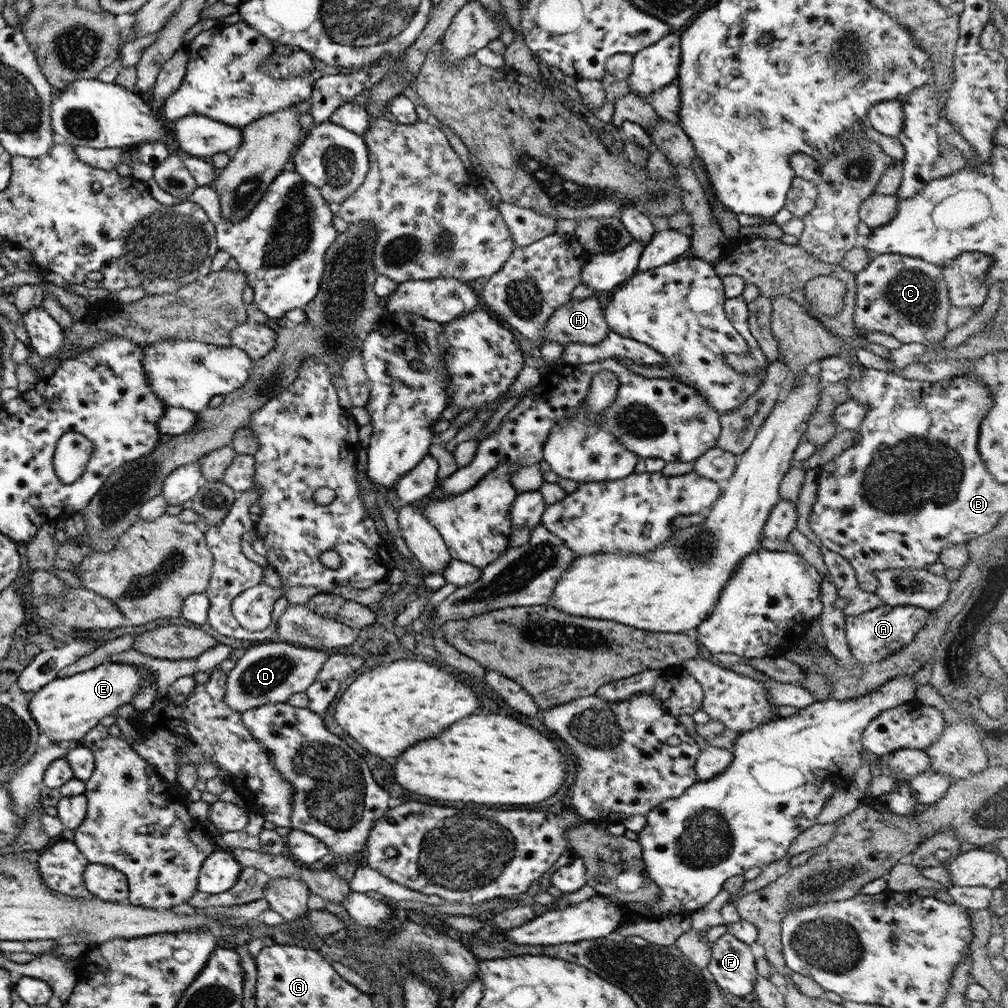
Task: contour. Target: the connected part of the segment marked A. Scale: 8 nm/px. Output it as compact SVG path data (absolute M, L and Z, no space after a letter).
M881 605L855 617L845 617L845 642L857 663L881 662L902 646L912 643L915 634L923 628L929 610L913 606Z

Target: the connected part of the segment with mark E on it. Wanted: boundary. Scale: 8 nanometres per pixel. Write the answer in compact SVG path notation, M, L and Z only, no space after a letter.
M104 663L83 673L56 678L30 694L28 711L39 734L47 735L51 743L83 743L83 736L93 729L103 716L113 715L121 704L129 703L143 680L154 681L147 669L126 663Z

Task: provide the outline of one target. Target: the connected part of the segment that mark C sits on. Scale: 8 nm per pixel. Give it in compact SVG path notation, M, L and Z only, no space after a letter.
M875 255L865 268L854 274L855 304L852 321L854 330L880 332L896 338L901 344L929 344L942 340L948 330L946 318L950 309L949 295L940 266L905 255Z

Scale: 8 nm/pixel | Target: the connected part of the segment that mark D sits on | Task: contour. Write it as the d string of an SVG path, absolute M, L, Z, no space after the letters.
M278 641L258 642L227 672L224 701L240 714L265 703L285 703L290 694L303 692L314 681L327 658L329 654L318 649Z

